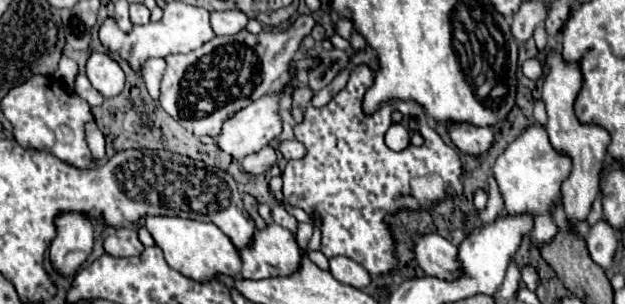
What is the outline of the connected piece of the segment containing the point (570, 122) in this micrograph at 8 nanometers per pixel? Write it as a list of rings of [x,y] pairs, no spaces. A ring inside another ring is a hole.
[[[549,50],[545,58],[547,74],[543,76],[543,102],[547,108],[547,134],[553,144],[553,148],[569,154],[573,158],[573,170],[569,178],[561,186],[561,198],[563,208],[571,224],[585,222],[589,208],[593,200],[599,196],[599,172],[603,168],[603,162],[607,158],[607,146],[609,146],[609,132],[597,124],[581,124],[575,116],[573,104],[577,98],[577,92],[581,90],[581,66],[565,60],[561,56],[561,50]]]

